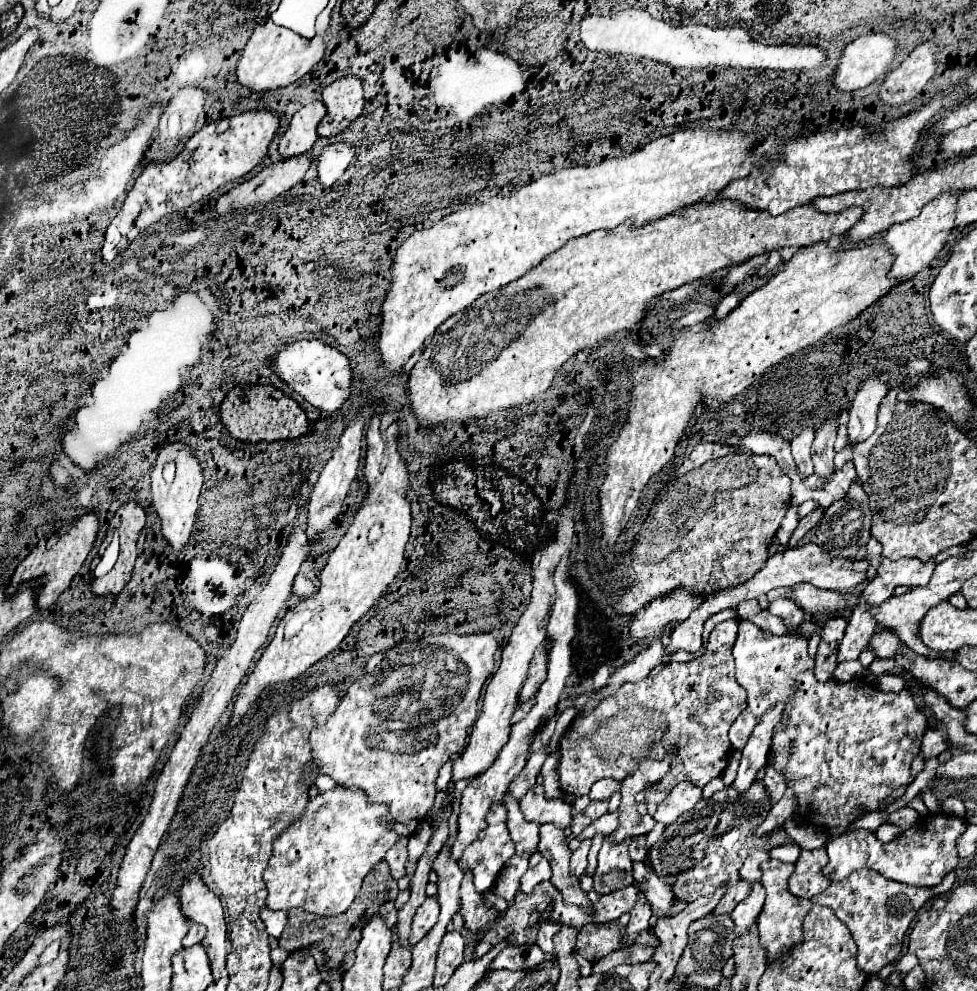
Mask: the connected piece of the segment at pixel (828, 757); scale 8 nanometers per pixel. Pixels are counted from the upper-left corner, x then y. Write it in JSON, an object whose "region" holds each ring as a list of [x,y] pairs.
{"region":[[[739,622],[739,636],[737,636],[737,642],[733,646],[733,658],[735,658],[735,666],[737,666],[737,682],[739,686],[745,688],[747,692],[747,708],[737,716],[737,720],[733,722],[731,730],[729,730],[729,738],[731,738],[731,744],[735,750],[741,750],[743,744],[747,744],[747,736],[751,736],[751,728],[755,728],[755,720],[759,720],[759,716],[771,706],[775,704],[775,700],[787,700],[787,712],[783,714],[783,724],[779,724],[779,728],[775,728],[775,740],[773,740],[773,746],[771,746],[771,756],[775,756],[775,768],[781,770],[787,778],[787,784],[795,790],[795,796],[797,796],[797,812],[811,824],[817,824],[821,828],[827,828],[833,836],[843,832],[851,822],[855,822],[859,818],[859,810],[861,808],[867,808],[869,812],[875,812],[879,810],[879,804],[891,796],[893,790],[897,790],[901,784],[905,784],[911,776],[911,762],[913,758],[917,756],[919,752],[919,746],[921,746],[921,738],[927,730],[927,716],[915,706],[915,700],[913,696],[909,694],[909,690],[903,690],[899,694],[893,694],[893,692],[881,692],[877,690],[875,686],[869,686],[865,684],[863,680],[851,680],[851,682],[833,682],[833,680],[827,680],[825,684],[817,682],[815,674],[813,674],[813,658],[807,654],[807,640],[801,638],[801,636],[775,636],[771,632],[763,632],[759,626],[755,626],[753,622]]]}

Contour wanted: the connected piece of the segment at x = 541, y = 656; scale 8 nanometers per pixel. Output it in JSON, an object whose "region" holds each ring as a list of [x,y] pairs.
{"region":[[[547,640],[541,642],[541,646],[535,650],[535,656],[531,660],[531,666],[529,666],[529,676],[523,684],[523,690],[521,690],[521,698],[519,702],[525,702],[529,698],[535,696],[535,692],[539,690],[539,686],[543,684],[543,680],[547,678]]]}

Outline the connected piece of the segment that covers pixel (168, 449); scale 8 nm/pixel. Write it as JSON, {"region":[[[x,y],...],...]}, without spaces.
{"region":[[[185,442],[167,444],[157,458],[157,466],[151,474],[151,492],[153,492],[153,506],[161,518],[163,526],[163,538],[175,548],[185,550],[189,544],[189,536],[193,532],[195,514],[199,508],[199,494],[203,486],[203,470],[201,464],[193,458],[189,452],[189,446]]]}

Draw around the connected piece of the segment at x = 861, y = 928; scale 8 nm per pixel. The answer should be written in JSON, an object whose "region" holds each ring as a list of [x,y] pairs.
{"region":[[[861,868],[841,882],[831,882],[831,888],[827,888],[827,892],[821,892],[819,896],[811,898],[811,904],[829,906],[837,914],[837,918],[851,930],[853,940],[857,942],[859,968],[867,974],[877,974],[877,970],[891,964],[899,956],[903,946],[903,936],[913,916],[919,912],[919,908],[933,896],[949,892],[953,884],[955,884],[955,872],[951,872],[947,880],[943,880],[939,886],[915,888],[887,880],[871,868]]]}

